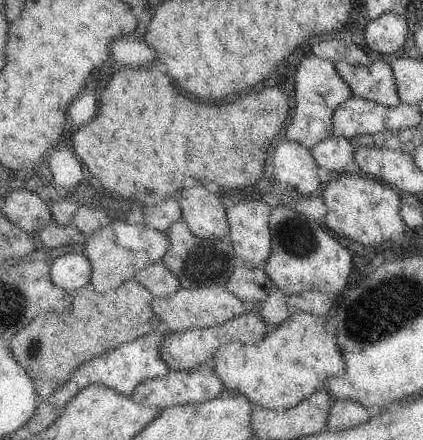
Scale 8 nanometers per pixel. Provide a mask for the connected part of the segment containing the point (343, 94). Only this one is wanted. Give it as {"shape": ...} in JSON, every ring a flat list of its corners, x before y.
{"shape":[[313,54,302,61,297,74,296,116,291,121,286,139,298,141,310,150,335,136,335,115,340,105,355,97,350,84,340,75,333,60]]}

